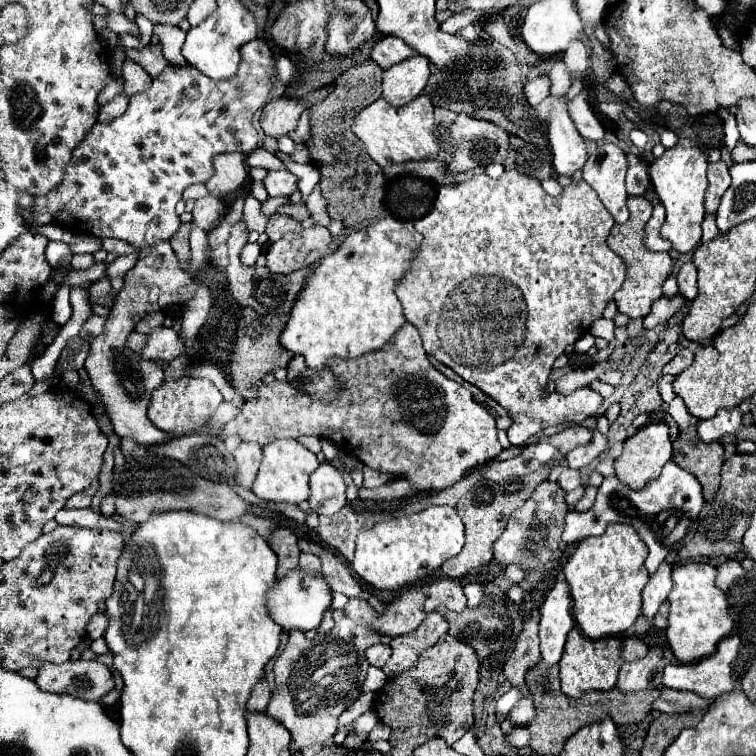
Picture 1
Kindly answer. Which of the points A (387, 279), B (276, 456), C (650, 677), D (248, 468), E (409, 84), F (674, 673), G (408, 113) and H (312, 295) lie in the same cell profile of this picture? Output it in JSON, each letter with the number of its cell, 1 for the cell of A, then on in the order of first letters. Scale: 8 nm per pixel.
{"A":1,"B":2,"C":3,"D":4,"E":5,"F":6,"G":7,"H":1}

